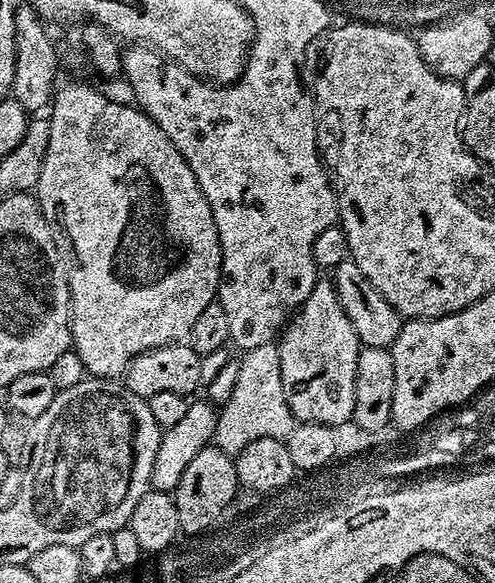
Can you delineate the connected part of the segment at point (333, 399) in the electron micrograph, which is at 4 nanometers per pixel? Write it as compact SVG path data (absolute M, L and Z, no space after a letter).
M316 282L309 301L305 301L305 305L299 308L289 326L282 332L278 349L281 357L281 377L285 385L285 397L289 409L299 423L324 423L327 427L339 429L342 428L342 423L350 424L354 420L361 344L341 305L334 282Z

